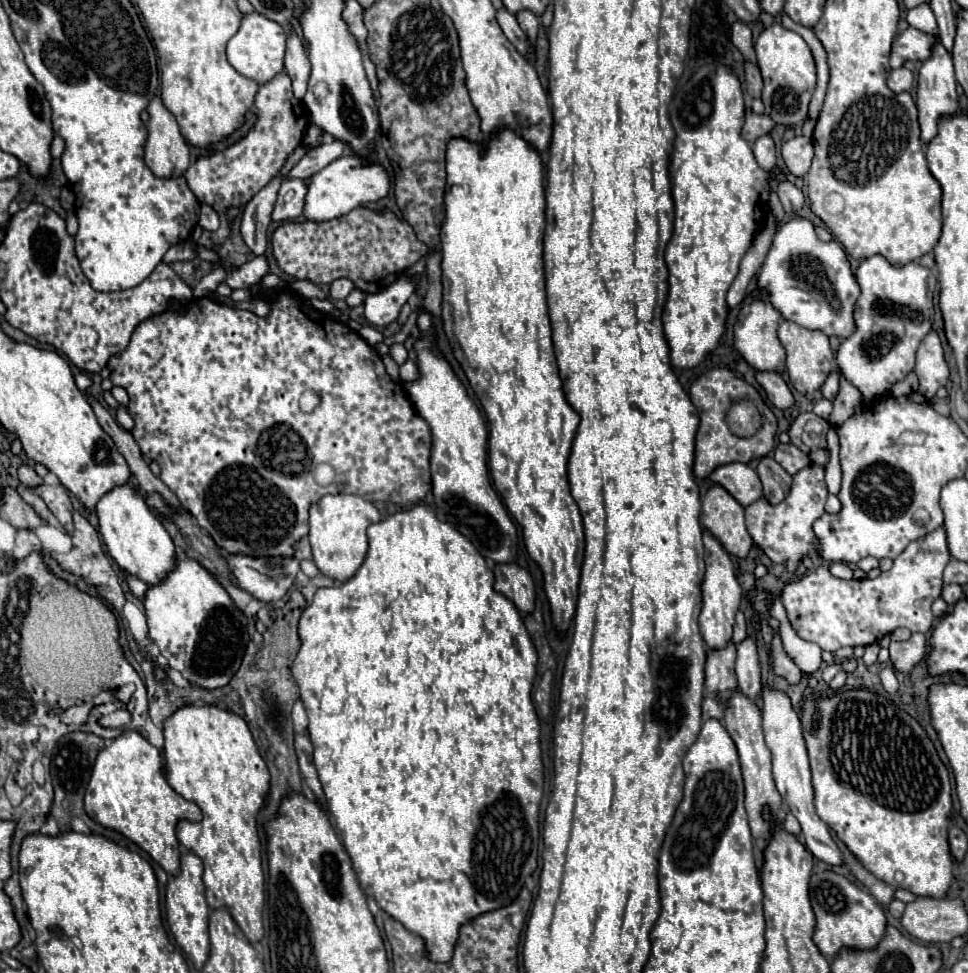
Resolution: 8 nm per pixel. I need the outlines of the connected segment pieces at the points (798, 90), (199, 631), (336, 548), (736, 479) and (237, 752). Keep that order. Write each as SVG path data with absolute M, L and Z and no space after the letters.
M773 23L759 35L755 43L755 51L765 83L761 95L765 103L765 113L775 123L787 127L795 127L797 123L803 123L807 119L807 107L815 89L815 61L809 45L795 31L785 29L781 23Z
M175 559L175 569L161 583L151 585L143 599L149 637L157 643L171 669L177 669L189 683L217 689L237 673L249 643L247 619L235 607L225 587L195 559Z
M327 495L311 507L309 541L319 571L335 581L349 581L367 555L367 527L379 523L379 509L359 495Z
M727 463L725 467L717 467L709 479L727 489L743 507L763 495L759 475L745 463Z
M183 705L171 717L167 717L163 725L165 745L163 745L163 775L167 783L183 795L187 801L197 803L203 819L199 823L181 819L177 823L177 839L189 851L193 851L205 867L203 883L205 897L211 909L229 907L235 923L241 927L245 937L255 943L263 937L261 911L265 903L265 879L261 867L261 843L257 835L255 817L263 807L263 799L269 791L269 771L265 761L261 759L251 731L243 717L221 709L217 705Z

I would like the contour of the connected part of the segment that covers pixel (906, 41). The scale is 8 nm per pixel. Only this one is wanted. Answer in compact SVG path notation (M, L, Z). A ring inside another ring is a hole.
M907 27L893 41L893 51L890 55L891 69L903 66L905 61L927 61L933 55L935 43L937 43L935 35Z

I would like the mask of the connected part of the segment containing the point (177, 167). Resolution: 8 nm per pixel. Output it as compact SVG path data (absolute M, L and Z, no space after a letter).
M153 97L147 107L147 143L145 163L157 177L179 177L189 167L189 145L179 133L173 113L163 105L161 97Z

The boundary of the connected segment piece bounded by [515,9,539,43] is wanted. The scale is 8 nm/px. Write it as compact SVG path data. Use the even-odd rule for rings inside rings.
M521 9L521 11L515 13L515 17L517 17L517 21L519 21L519 27L521 27L521 29L527 33L527 37L535 43L537 31L539 31L539 19L537 19L537 15L533 15L533 13L527 11L527 9Z

